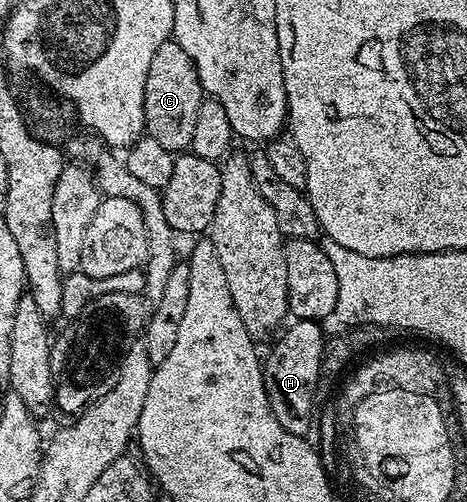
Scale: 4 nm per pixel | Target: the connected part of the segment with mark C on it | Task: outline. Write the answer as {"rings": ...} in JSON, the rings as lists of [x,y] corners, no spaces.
{"rings":[[[172,39],[159,45],[151,57],[151,66],[147,68],[147,85],[143,89],[144,134],[154,138],[163,149],[172,153],[184,152],[191,145],[202,98],[199,73],[183,47]]]}

